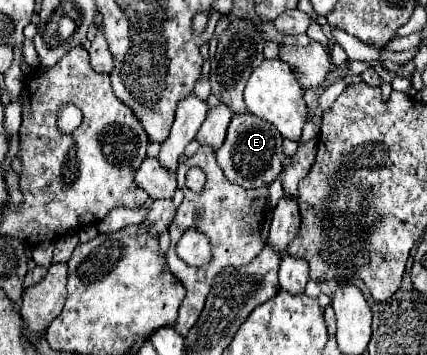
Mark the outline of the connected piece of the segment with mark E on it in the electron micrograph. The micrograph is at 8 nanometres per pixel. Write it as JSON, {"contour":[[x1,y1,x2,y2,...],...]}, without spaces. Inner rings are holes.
{"contour":[[249,112,245,114,233,114,229,128,227,128,227,138,223,146,217,150,217,164,223,168,225,176,243,186,243,188,257,188,263,182,273,182,281,170,283,170,283,136,277,132,277,128]]}

